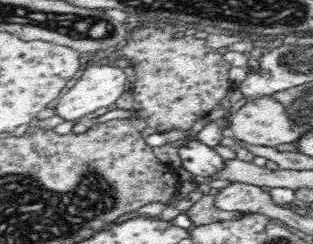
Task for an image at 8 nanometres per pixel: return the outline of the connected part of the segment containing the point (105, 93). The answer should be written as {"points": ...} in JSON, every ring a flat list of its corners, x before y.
{"points":[[88,65,77,83,58,98,55,115,63,121,82,119,102,107,110,107,129,89,123,70,110,65]]}

